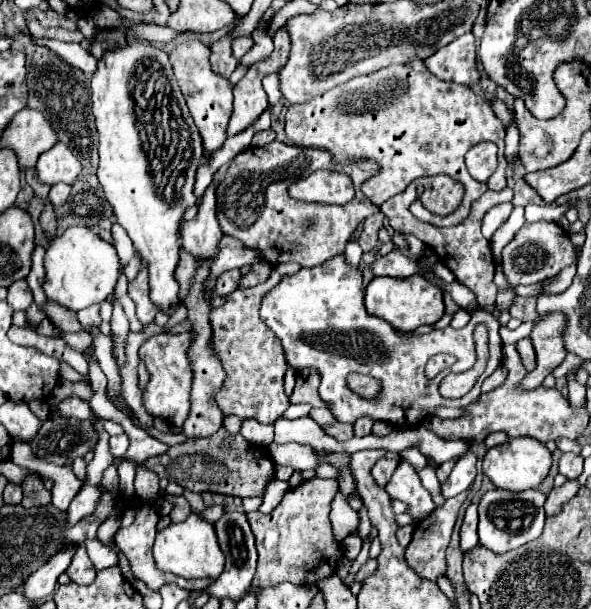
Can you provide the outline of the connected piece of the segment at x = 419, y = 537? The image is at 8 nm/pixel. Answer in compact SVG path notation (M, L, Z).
M468 491L448 499L440 509L434 509L426 521L416 523L416 531L412 535L410 545L406 547L405 558L408 565L420 577L436 581L438 575L444 575L446 559L440 557L440 549L444 545L444 551L446 551L450 543L452 527L456 523L458 509L464 503L466 495Z

